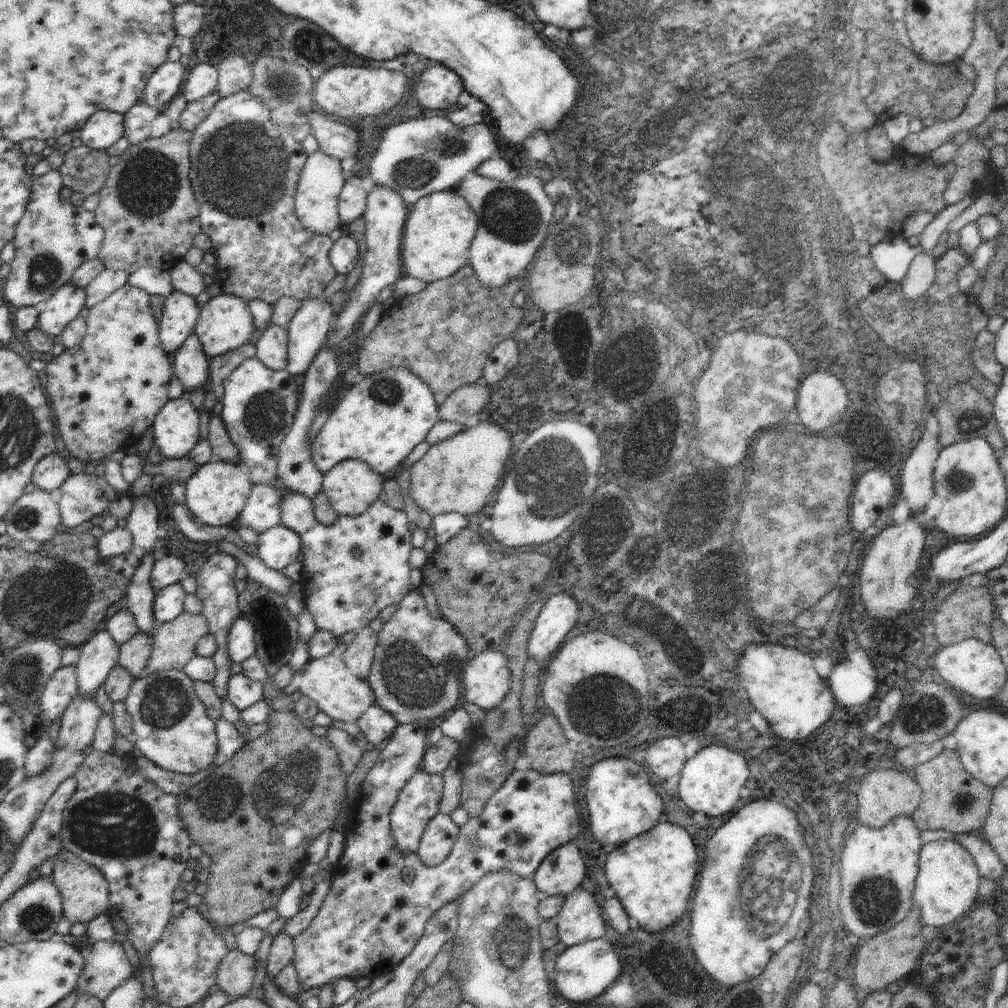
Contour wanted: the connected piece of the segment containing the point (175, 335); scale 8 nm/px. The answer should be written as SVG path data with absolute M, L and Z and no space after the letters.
M173 291L165 299L163 317L159 325L159 339L167 353L178 350L194 332L200 313L197 297Z

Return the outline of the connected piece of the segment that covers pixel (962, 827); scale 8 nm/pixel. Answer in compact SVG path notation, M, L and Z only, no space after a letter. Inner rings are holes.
M943 750L936 758L914 768L912 777L920 785L921 803L911 818L916 828L923 830L949 830L953 833L974 833L986 822L993 788L973 777L960 762L957 750Z

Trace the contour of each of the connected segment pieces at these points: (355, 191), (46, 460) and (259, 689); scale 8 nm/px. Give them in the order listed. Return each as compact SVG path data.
M352 175L339 194L339 217L343 226L362 217L367 207L368 193L362 187L362 176Z
M52 452L44 456L42 460L34 467L34 476L31 481L38 487L54 494L66 482L71 475L69 464L57 453Z
M241 672L229 678L225 698L242 712L263 698L263 688L264 685L260 681L252 680Z

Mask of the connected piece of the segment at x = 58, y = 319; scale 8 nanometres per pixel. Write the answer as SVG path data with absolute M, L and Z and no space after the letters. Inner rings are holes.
M66 283L46 302L38 317L37 327L50 336L58 336L84 308L87 292L85 289Z

